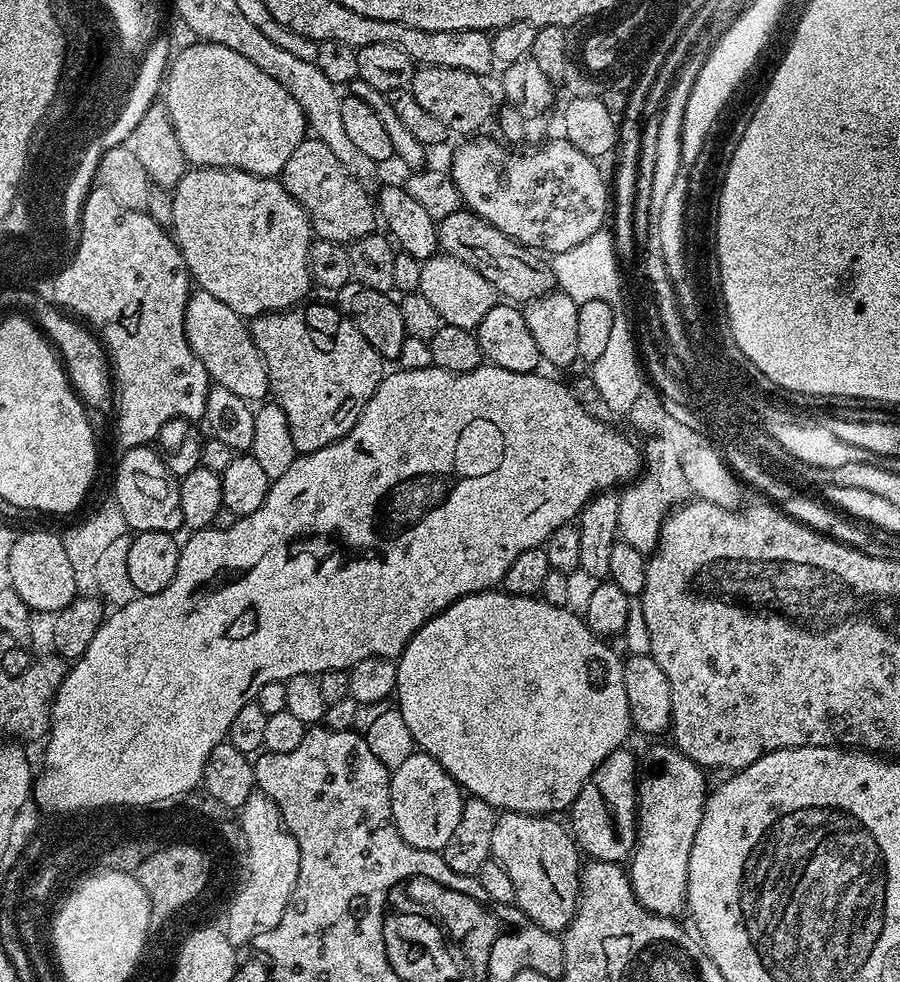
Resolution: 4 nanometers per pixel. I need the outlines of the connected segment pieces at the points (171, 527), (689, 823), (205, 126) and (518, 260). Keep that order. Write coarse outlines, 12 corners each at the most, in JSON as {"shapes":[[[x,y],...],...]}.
{"shapes":[[[155,447],[123,449],[114,503],[133,533],[184,528]],[[656,744],[626,871],[647,912],[688,903],[705,769]],[[227,46],[175,53],[185,161],[279,177],[302,106]],[[472,212],[438,221],[443,255],[505,301],[556,288],[543,255]]]}

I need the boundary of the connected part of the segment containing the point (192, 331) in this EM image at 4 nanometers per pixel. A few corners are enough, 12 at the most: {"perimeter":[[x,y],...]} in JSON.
{"perimeter":[[196,290],[184,330],[213,385],[249,402],[268,371],[245,317]]}

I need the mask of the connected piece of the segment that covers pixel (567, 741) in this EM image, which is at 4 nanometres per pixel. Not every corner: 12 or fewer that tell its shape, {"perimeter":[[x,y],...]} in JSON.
{"perimeter":[[455,600],[396,660],[468,796],[571,809],[634,732],[567,606]]}

